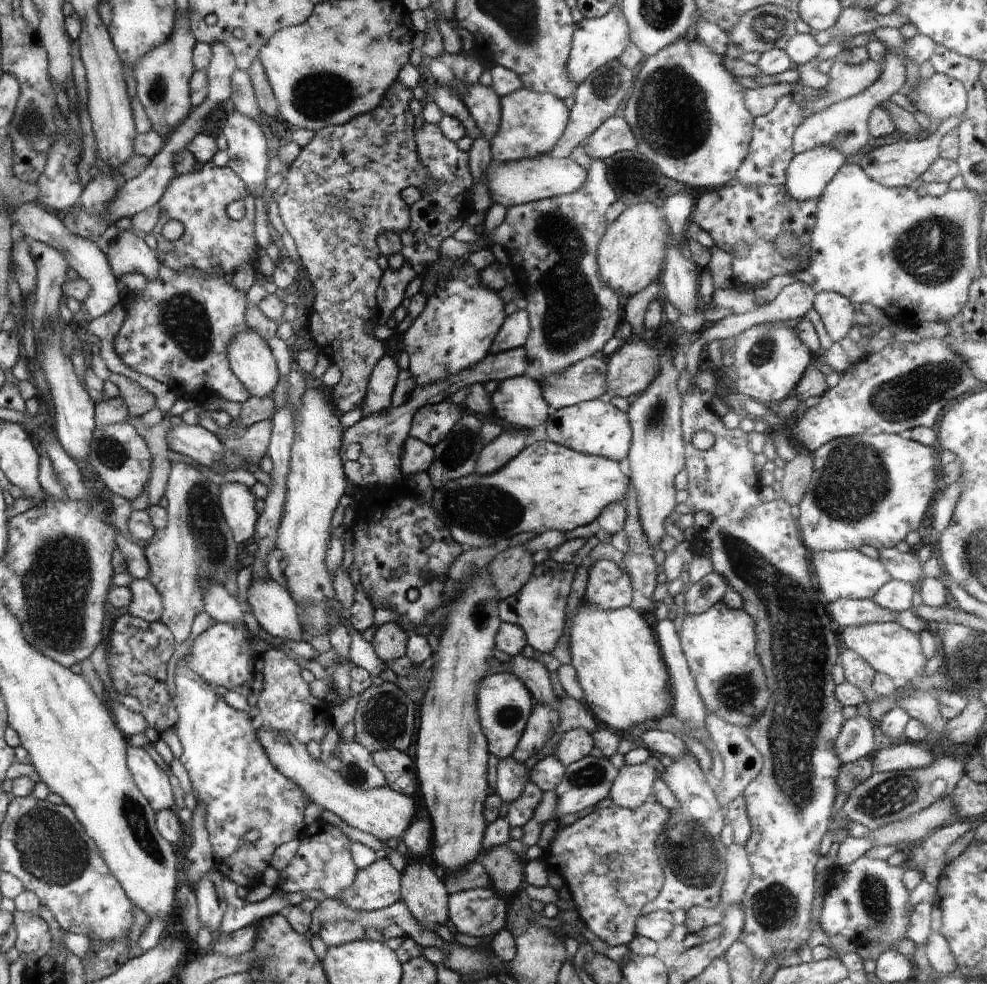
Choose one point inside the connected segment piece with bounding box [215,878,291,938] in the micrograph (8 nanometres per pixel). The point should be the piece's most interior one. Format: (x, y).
(239, 913)

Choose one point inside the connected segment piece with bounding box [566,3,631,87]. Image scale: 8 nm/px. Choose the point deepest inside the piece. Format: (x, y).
(597, 41)

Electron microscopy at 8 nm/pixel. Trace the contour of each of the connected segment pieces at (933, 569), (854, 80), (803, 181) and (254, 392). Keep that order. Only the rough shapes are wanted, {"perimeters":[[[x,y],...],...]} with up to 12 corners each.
{"perimeters":[[[884,548],[879,560],[890,578],[922,583],[945,574],[937,555]],[[834,62],[826,96],[808,101],[804,117],[862,94],[883,72],[880,62]],[[836,148],[795,154],[784,186],[796,202],[818,200],[844,162]],[[248,328],[234,336],[229,364],[250,396],[274,394],[278,368]]]}

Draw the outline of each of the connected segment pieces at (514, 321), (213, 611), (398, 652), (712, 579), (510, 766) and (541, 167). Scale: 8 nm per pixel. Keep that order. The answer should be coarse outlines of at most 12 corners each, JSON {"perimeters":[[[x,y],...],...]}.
{"perimeters":[[[525,309],[505,316],[491,354],[524,347],[530,328]],[[222,584],[204,594],[204,611],[218,622],[243,624],[242,604]],[[398,623],[376,630],[372,647],[386,664],[408,651],[410,633]],[[711,571],[682,596],[686,613],[701,614],[723,601],[726,580]],[[499,762],[495,790],[512,804],[524,792],[525,764]],[[570,158],[491,164],[493,203],[572,194],[588,172]]]}

